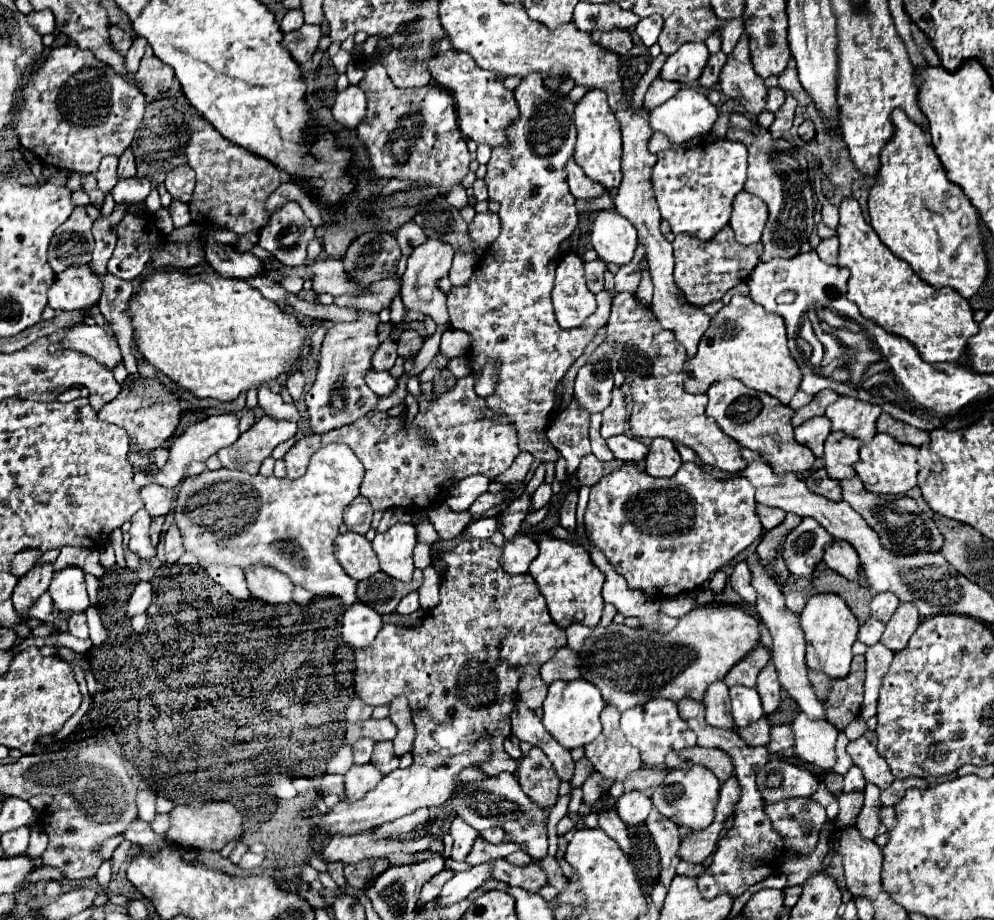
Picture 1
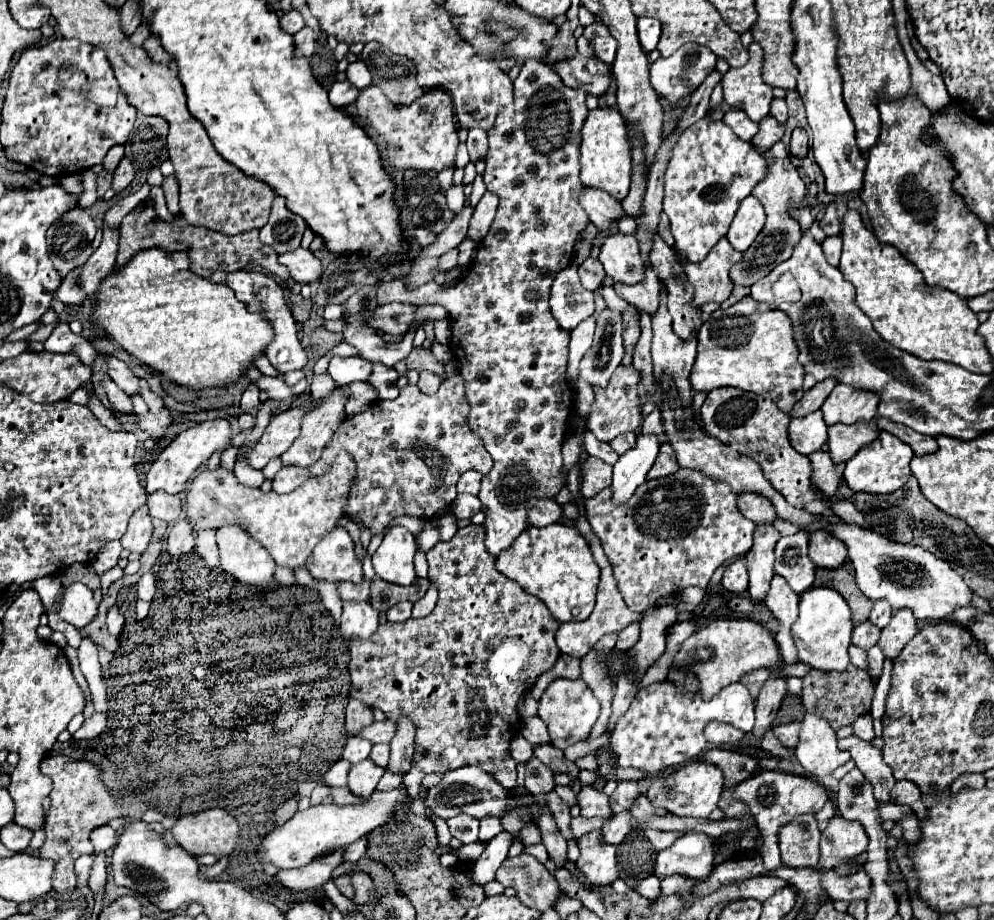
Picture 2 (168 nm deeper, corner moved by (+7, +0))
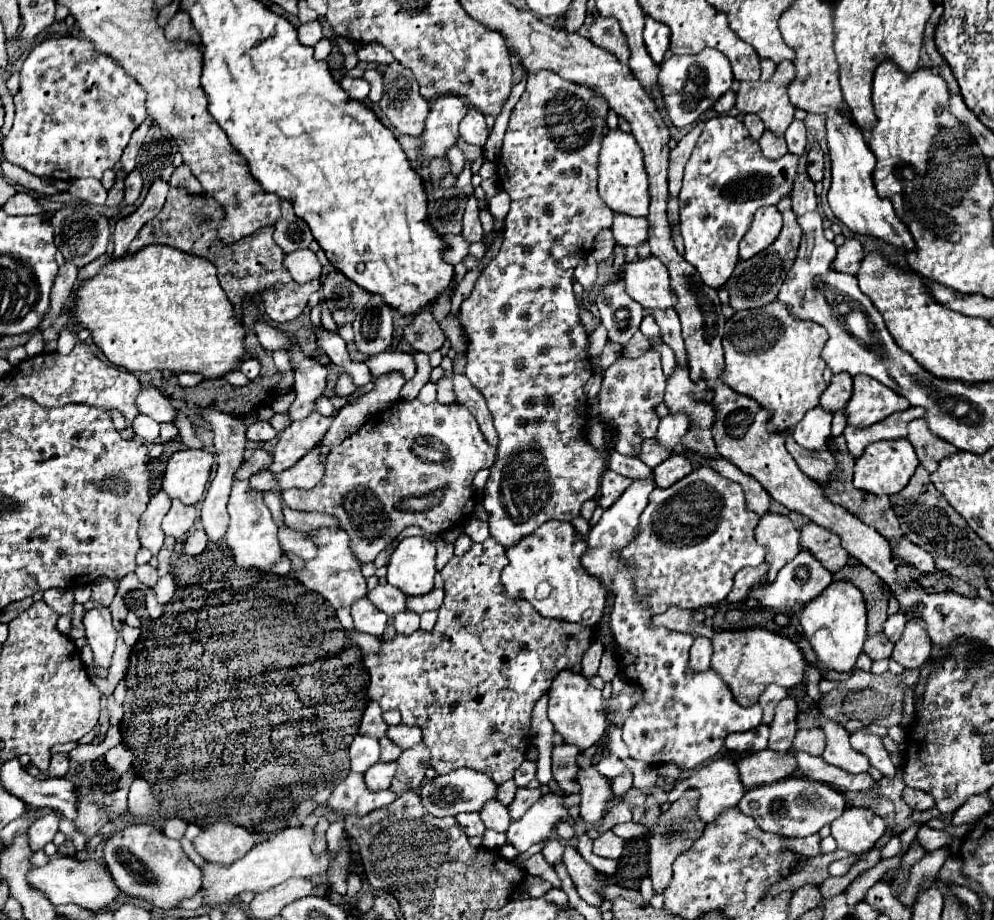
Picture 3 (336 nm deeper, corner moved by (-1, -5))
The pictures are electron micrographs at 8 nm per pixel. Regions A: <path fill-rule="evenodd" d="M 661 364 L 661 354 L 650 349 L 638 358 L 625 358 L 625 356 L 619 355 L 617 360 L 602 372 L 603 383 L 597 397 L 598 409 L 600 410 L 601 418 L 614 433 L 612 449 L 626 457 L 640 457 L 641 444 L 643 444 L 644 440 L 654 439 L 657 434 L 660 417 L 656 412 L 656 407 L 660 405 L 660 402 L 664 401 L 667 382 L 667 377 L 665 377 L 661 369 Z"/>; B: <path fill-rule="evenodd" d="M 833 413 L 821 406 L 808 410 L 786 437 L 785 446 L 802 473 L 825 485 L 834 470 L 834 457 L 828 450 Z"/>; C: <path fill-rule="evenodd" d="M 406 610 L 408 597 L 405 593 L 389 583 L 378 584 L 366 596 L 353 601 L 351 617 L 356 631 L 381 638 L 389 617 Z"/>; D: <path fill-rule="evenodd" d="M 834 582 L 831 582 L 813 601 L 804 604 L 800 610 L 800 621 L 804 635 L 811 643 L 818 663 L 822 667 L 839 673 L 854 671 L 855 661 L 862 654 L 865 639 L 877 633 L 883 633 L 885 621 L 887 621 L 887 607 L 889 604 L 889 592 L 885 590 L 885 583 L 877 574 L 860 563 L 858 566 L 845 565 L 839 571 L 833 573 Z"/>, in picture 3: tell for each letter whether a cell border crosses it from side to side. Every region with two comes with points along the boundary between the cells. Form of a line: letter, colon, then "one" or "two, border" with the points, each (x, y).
A: one
B: two, border (791, 432), (792, 437), (806, 449), (827, 450)
C: two, border (367, 595), (368, 599), (388, 617)
D: two, border (834, 581), (848, 580), (860, 589), (864, 597), (865, 632), (868, 635)

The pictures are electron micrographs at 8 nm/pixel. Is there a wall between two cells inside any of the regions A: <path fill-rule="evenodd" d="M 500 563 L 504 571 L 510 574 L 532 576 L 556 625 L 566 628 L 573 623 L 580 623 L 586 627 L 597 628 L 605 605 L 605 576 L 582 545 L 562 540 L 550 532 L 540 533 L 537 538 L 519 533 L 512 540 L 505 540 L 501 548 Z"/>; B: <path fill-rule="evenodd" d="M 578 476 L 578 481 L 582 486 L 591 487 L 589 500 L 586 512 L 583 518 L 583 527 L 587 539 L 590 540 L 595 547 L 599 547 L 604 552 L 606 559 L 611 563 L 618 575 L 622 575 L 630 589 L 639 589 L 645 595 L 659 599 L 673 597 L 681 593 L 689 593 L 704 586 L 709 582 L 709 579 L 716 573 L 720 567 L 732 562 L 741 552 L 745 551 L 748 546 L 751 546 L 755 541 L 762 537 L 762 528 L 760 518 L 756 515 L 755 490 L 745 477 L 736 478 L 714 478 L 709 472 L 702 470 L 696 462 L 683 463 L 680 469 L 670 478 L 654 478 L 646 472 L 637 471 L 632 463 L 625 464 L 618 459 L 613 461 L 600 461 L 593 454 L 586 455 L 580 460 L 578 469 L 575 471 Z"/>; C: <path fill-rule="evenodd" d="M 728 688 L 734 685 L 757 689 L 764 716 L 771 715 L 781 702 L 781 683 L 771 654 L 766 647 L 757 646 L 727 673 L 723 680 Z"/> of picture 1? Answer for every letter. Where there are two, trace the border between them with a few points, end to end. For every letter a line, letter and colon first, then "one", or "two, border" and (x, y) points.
A: two, border (535, 538), (537, 554), (528, 565), (528, 573)
B: two, border (624, 464), (606, 474), (591, 488)
C: two, border (770, 662), (759, 671), (755, 687)

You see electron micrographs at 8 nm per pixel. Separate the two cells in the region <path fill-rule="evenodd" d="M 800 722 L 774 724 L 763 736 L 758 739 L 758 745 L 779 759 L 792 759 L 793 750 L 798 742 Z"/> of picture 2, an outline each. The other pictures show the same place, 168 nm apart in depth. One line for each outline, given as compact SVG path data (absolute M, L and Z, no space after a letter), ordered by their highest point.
M800 722L774 724L770 730L783 747L794 750L798 742L798 734L800 733Z
M767 730L765 734L763 734L760 739L758 739L758 745L763 750L769 752L771 756L775 756L781 760L790 760L794 757L793 751L783 747L780 741L775 736L773 736L771 730Z

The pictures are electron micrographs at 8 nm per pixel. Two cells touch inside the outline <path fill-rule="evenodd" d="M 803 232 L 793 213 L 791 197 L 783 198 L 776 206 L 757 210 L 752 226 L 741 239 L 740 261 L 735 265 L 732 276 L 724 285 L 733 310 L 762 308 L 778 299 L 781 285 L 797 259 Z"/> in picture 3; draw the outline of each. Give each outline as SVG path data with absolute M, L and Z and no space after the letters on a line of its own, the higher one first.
M791 197L783 198L779 204L776 204L776 208L781 212L783 220L783 227L777 240L773 242L773 245L762 250L760 254L755 254L749 260L740 260L735 265L729 281L724 285L729 294L729 304L733 310L762 308L777 300L781 285L797 259L804 231L793 213Z
M776 206L763 207L757 210L752 226L741 239L739 245L740 260L749 260L767 249L777 240L783 227L782 214Z

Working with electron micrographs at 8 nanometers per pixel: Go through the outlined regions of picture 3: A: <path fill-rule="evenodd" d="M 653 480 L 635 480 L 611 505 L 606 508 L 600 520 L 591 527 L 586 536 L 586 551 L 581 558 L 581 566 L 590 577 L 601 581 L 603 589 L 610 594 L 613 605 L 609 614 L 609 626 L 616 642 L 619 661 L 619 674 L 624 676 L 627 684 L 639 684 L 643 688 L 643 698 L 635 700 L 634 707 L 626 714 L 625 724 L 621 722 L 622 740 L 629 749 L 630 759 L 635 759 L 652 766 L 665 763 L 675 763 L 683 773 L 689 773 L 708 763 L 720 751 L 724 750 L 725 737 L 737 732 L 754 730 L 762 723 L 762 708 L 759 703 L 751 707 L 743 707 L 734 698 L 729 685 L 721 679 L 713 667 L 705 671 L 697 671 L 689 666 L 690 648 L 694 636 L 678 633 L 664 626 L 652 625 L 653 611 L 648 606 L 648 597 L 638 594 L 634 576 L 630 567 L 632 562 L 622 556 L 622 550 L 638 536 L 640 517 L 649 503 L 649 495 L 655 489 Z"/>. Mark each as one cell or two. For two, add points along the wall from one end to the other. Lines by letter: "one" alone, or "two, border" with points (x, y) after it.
A: one

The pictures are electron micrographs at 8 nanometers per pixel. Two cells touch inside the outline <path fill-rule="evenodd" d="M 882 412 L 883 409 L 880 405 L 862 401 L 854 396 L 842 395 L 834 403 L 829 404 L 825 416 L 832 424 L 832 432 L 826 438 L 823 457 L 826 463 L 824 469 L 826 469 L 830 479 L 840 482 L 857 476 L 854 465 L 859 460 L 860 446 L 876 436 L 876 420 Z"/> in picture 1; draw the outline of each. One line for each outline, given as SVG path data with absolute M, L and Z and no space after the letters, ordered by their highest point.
M842 395L829 404L825 416L832 424L832 432L846 433L864 444L876 436L876 420L882 412L880 405Z
M831 432L826 438L824 447L824 469L830 479L853 479L857 476L854 465L859 460L861 444L855 437L841 432Z

